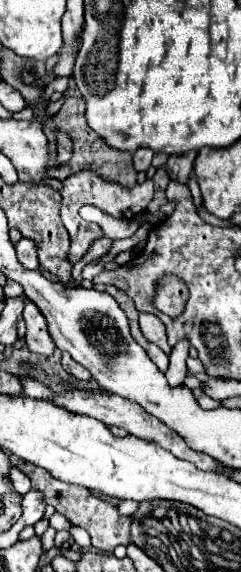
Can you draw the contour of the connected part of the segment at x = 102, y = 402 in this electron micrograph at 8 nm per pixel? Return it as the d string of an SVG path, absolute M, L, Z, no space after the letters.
M20 376L20 384L22 384L22 392L24 396L30 396L30 398L40 398L40 400L48 400L56 406L62 406L66 408L68 412L76 412L76 414L86 414L86 416L92 416L100 422L104 422L106 426L118 426L118 428L124 428L128 434L132 436L138 436L138 438L144 438L144 440L150 440L150 442L156 442L160 444L162 448L170 450L174 456L182 458L182 460L188 460L192 462L194 466L198 466L200 470L214 470L218 472L216 464L214 464L214 458L204 454L204 452L196 452L192 450L176 432L172 432L172 428L168 428L164 422L156 420L152 414L144 412L144 408L140 408L140 404L132 404L130 400L120 400L120 396L110 396L110 394L92 394L92 392L82 392L82 390L66 390L66 392L60 392L60 394L54 394L52 388L44 382L40 382L38 378L30 378L30 376Z

